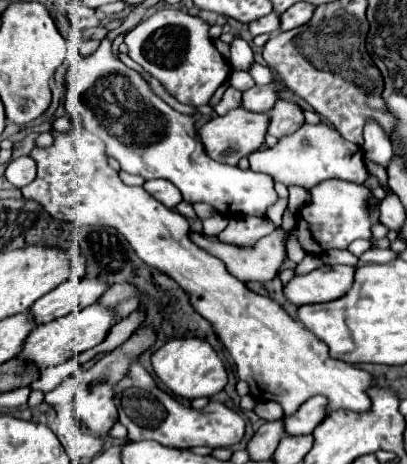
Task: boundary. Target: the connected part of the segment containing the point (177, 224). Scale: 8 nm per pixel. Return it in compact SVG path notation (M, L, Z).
M75 129L71 133L53 131L53 135L55 135L55 141L51 147L47 149L35 147L31 151L33 161L37 163L37 177L27 187L21 189L23 195L27 199L39 201L51 217L57 217L63 221L67 219L75 225L103 225L103 227L117 229L129 241L129 245L133 247L133 251L145 265L169 275L175 283L179 283L179 287L189 295L193 309L211 323L217 339L235 361L239 379L249 383L249 391L257 401L279 403L285 415L297 411L307 399L315 395L323 395L327 399L327 407L325 407L327 415L337 409L359 411L359 413L371 409L371 397L367 395L367 391L375 387L375 377L359 367L345 365L343 361L331 359L329 349L317 337L313 337L307 329L303 329L299 321L291 319L275 301L251 291L243 281L229 275L221 259L197 247L187 235L189 223L183 215L161 205L143 187L127 187L119 179L117 171L113 171L107 165L103 143L99 141L99 137L83 129Z

